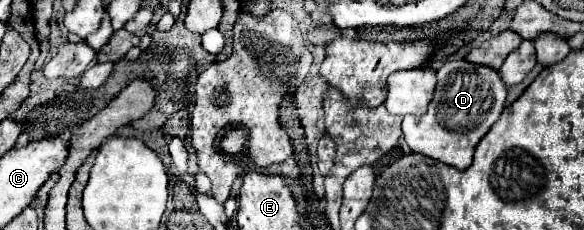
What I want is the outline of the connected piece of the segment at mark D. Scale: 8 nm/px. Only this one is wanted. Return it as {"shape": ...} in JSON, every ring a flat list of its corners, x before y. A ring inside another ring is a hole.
{"shape":[[447,61,437,71,437,87,433,101,423,117,407,115,403,117,403,137,413,153,421,153,425,157,431,157,439,163,445,163,455,169,467,169,467,165,473,163,473,153,483,135,493,127,493,123,499,119,503,107,505,107,505,95,507,89,503,89,503,81,499,81,497,71,487,69,483,65,471,65,467,61]]}

